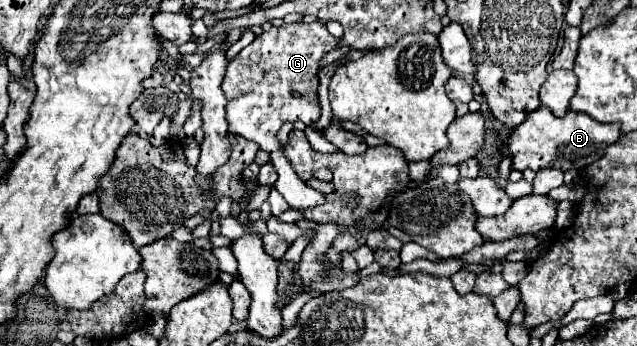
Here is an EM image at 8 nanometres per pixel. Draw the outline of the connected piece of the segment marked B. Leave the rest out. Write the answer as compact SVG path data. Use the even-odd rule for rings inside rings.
M540 107L528 113L524 123L510 131L504 151L506 155L512 157L514 171L526 171L526 169L540 171L546 167L568 171L568 169L582 169L598 161L598 157L604 155L606 147L618 141L618 137L620 137L620 125L614 123L602 125L592 117L588 117L586 113L578 111L568 111L564 117L558 119L550 113L550 109Z

